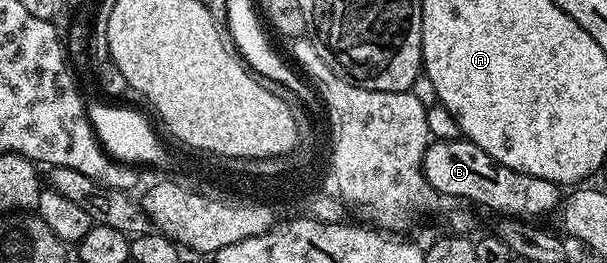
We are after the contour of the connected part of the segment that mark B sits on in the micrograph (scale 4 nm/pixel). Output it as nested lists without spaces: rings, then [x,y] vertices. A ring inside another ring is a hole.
[[[431,140],[426,147],[422,160],[422,174],[426,182],[434,188],[435,194],[446,197],[471,197],[478,205],[487,205],[490,209],[499,209],[510,219],[531,219],[541,213],[550,213],[559,208],[559,186],[552,181],[545,181],[527,173],[516,171],[512,167],[504,167],[492,155],[488,155],[480,147],[470,141]]]

